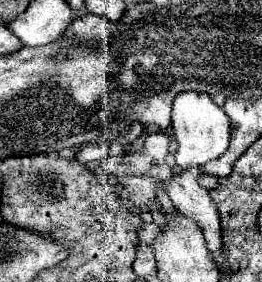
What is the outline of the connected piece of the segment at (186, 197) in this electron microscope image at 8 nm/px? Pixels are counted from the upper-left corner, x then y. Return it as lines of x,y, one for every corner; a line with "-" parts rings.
191,167
191,169
183,169
179,173
175,173
175,179
171,179
171,183
165,183
165,191
169,195
169,199
173,201
173,205
187,217
191,217
193,221
199,223
205,241
207,241
207,249
211,251
211,255
215,259
223,259
223,241
221,241
221,225
219,225
219,213
215,203
209,197
209,191
203,189
197,179
199,179
199,167

